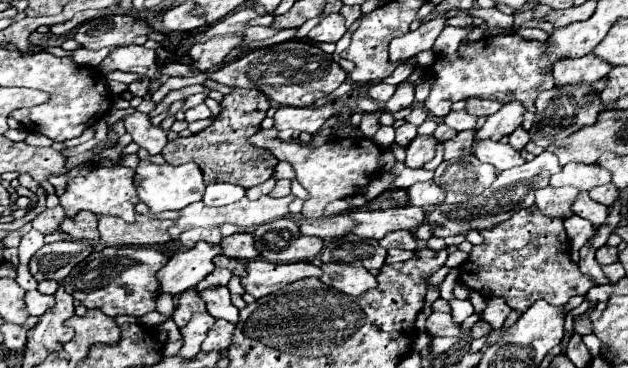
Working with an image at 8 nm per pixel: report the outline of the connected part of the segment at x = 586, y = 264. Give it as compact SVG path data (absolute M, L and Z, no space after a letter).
M588 239L584 243L584 247L580 249L580 261L578 261L580 271L584 275L590 275L592 279L596 279L596 283L608 283L608 277L602 273L602 267L594 259L594 253L596 253L596 249L592 247L592 239Z

